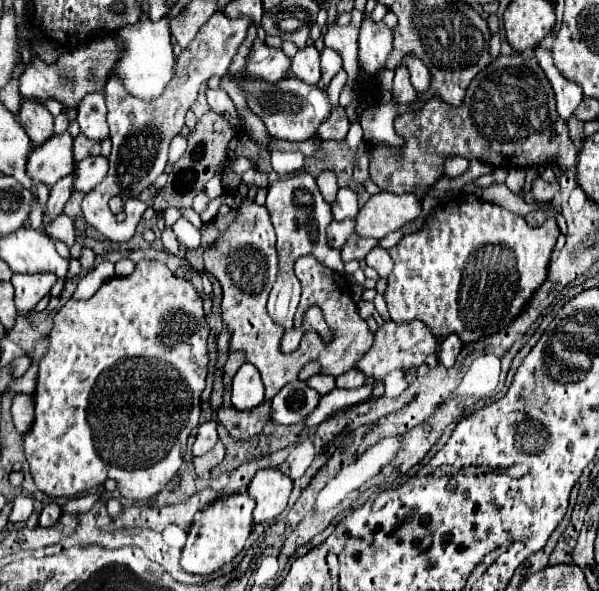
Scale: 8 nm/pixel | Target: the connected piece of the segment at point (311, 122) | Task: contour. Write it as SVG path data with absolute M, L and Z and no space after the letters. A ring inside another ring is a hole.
M252 24L248 28L248 36L246 40L240 44L238 52L232 58L230 70L228 74L242 78L242 84L246 88L246 102L250 106L250 110L264 122L266 130L270 136L276 136L280 140L310 140L312 136L316 136L320 124L330 116L330 104L328 104L328 96L324 90L320 90L318 86L308 86L304 82L300 82L298 78L284 78L278 80L274 84L262 82L262 80L252 80L248 76L244 76L244 64L246 64L246 56L250 52L250 46L256 38L256 26Z

